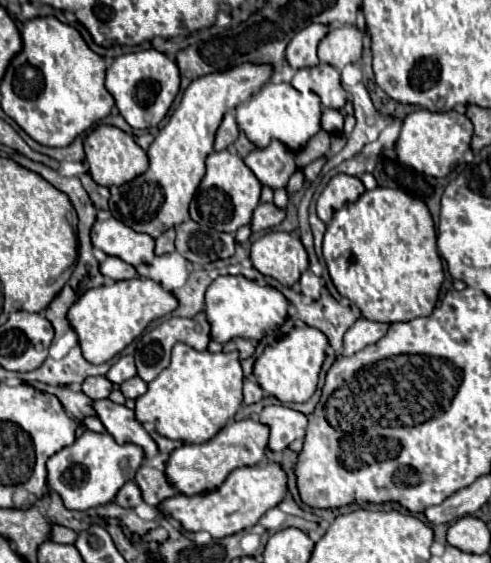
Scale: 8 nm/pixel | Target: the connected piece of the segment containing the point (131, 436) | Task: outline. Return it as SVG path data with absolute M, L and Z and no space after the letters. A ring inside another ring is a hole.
M98 399L92 403L96 417L102 421L106 431L116 439L116 443L136 443L144 447L146 459L158 455L158 447L154 439L146 433L142 423L136 419L134 411L124 405L116 405L110 399Z

